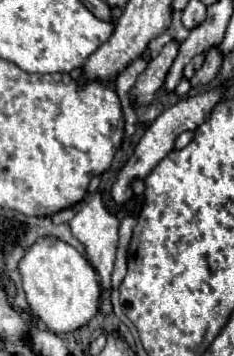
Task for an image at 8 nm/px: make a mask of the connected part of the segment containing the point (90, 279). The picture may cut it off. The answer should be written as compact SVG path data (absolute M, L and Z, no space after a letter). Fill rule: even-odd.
M41 237L27 247L19 261L19 275L31 311L43 319L53 333L75 331L99 309L99 283L93 267L75 247L57 237Z

